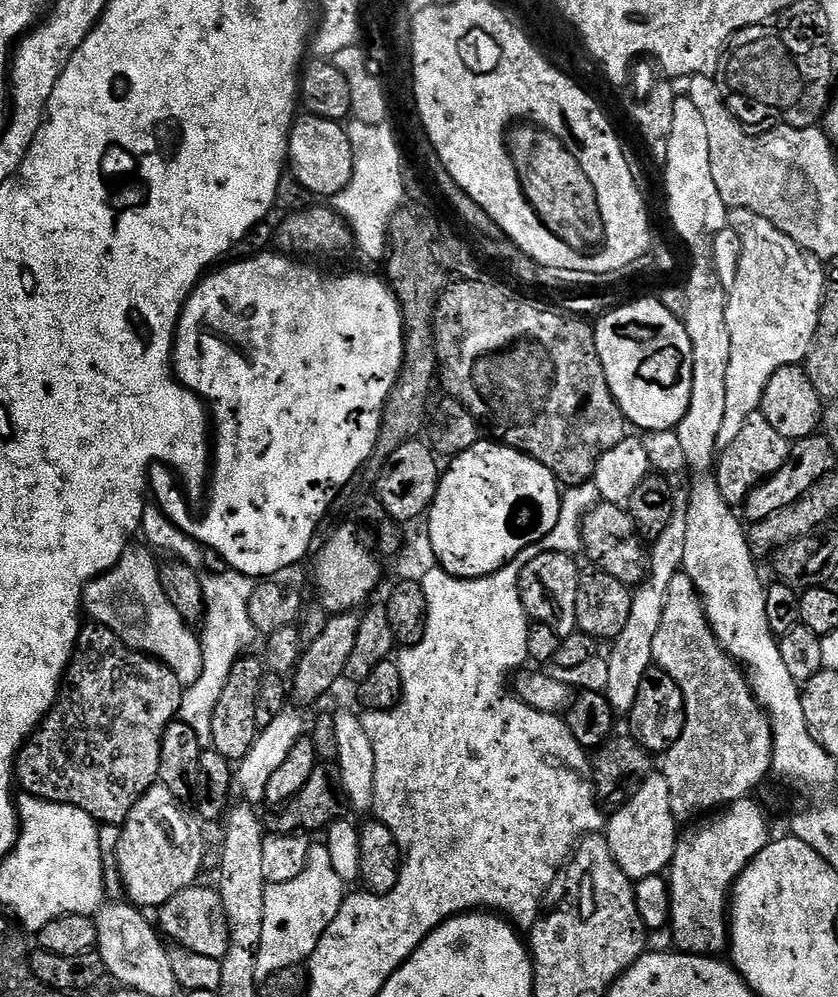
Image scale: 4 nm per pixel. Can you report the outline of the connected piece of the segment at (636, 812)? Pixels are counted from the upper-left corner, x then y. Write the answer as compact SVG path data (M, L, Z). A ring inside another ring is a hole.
M664 775L647 776L640 789L611 813L606 835L612 857L633 882L659 876L671 865L678 839L678 822L670 810L670 786Z

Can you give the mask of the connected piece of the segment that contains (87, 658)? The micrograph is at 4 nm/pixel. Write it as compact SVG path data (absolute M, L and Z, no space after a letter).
M81 627L80 636L76 639L76 649L72 652L72 661L68 663L68 670L64 673L64 683L60 685L60 695L56 697L56 703L44 717L39 728L28 737L27 744L16 755L14 780L19 787L20 784L24 787L21 789L29 796L36 796L39 800L49 800L55 804L69 804L78 810L86 810L86 814L90 814L92 819L101 825L120 826L130 814L132 807L152 788L157 787L160 778L160 739L166 726L177 719L180 703L184 697L184 688L178 682L176 675L159 660L127 648L108 628L91 627Z

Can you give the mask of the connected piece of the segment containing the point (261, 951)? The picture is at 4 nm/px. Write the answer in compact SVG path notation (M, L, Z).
M313 843L308 850L306 866L290 882L269 884L264 890L262 938L256 950L257 981L270 978L278 970L303 965L312 955L322 934L334 922L346 895L346 882L334 870L327 843Z

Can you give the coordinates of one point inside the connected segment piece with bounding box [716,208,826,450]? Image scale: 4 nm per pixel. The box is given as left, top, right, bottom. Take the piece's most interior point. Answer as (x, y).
(773, 307)

